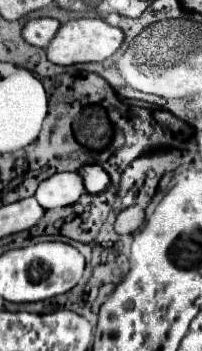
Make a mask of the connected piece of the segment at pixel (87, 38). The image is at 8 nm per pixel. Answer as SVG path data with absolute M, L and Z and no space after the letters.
M79 18L79 20L69 20L59 28L55 38L51 40L47 48L47 56L53 64L85 64L85 62L103 62L111 58L123 44L123 30L107 24L101 18Z

